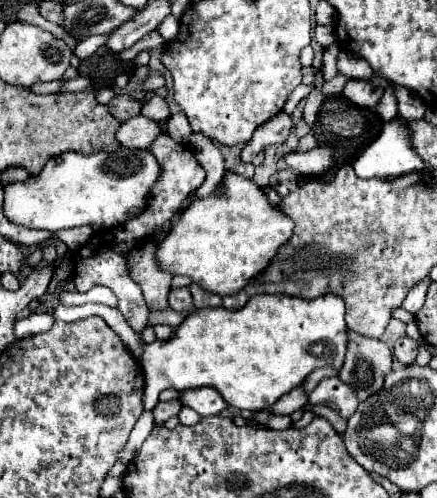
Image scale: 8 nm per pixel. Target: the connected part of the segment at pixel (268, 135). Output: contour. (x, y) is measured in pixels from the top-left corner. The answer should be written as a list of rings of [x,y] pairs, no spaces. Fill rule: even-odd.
[[[280,112],[278,116],[270,118],[262,126],[258,126],[254,136],[244,144],[244,150],[242,150],[242,156],[240,156],[242,162],[252,162],[252,158],[258,152],[262,152],[266,146],[284,142],[290,134],[290,128],[292,128],[292,118],[286,112]]]

